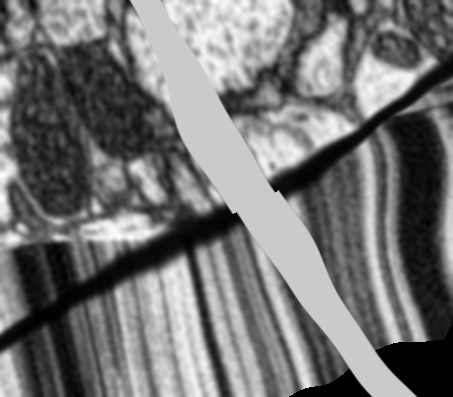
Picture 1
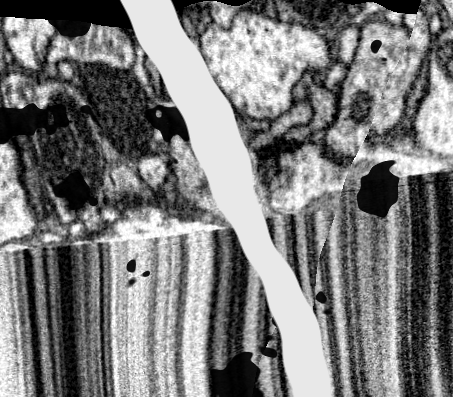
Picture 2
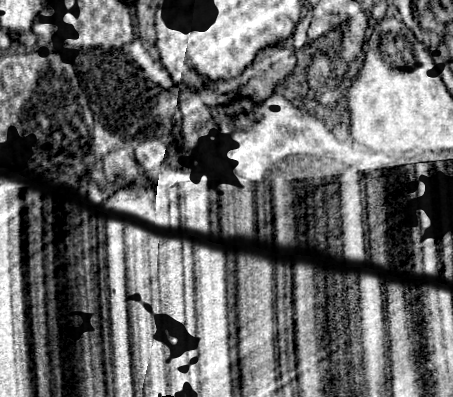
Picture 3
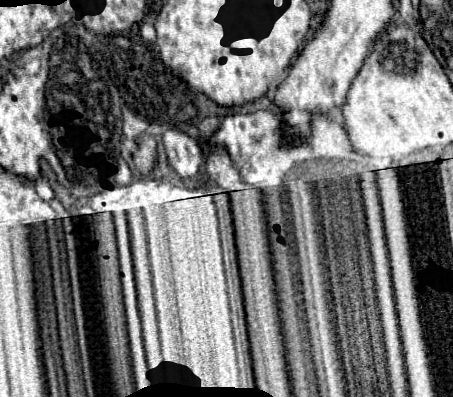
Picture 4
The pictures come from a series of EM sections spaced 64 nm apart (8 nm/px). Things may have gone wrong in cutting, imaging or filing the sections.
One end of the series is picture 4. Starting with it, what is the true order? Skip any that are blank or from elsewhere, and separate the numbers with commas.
4, 1, 3, 2

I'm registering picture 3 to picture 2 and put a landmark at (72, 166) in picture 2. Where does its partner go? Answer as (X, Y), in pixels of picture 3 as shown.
(56, 158)

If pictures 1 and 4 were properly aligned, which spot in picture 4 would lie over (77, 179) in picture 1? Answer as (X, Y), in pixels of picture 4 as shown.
(106, 146)

